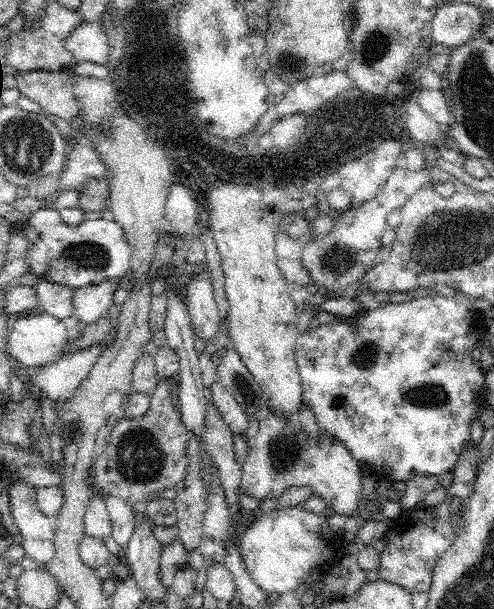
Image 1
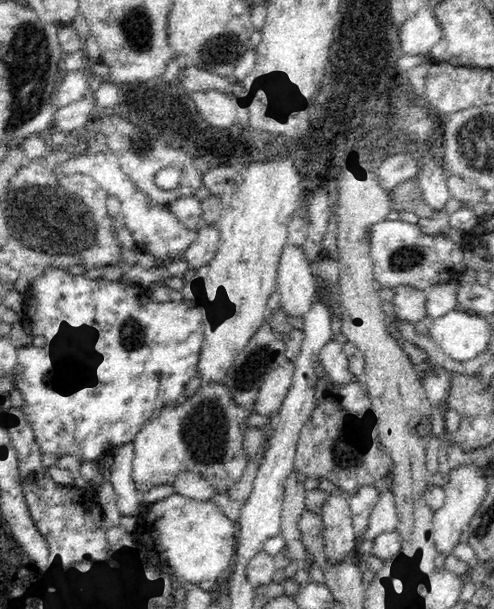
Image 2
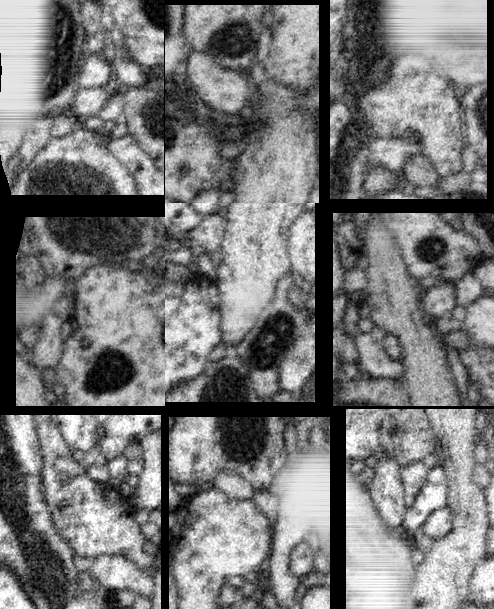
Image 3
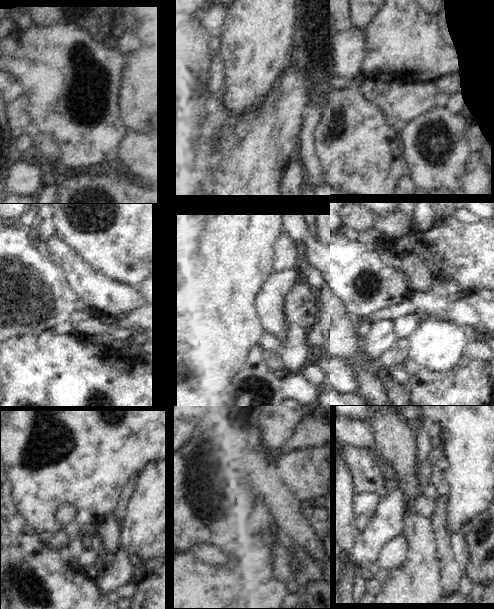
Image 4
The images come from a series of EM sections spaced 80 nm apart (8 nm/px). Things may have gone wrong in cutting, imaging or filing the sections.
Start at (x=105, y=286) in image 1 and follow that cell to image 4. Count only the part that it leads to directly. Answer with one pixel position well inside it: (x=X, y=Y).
(x=382, y=336)

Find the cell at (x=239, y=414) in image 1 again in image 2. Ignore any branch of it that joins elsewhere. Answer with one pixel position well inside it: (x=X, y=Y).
(x=278, y=382)

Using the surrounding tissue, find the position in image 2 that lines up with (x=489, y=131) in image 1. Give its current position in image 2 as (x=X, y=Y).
(x=14, y=107)

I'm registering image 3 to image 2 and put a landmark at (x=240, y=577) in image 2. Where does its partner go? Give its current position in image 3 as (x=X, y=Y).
(x=280, y=570)

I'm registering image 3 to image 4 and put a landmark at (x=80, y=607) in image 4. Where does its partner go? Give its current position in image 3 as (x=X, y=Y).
(x=108, y=527)

